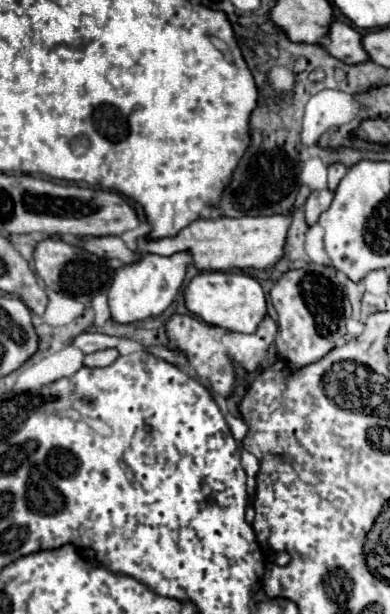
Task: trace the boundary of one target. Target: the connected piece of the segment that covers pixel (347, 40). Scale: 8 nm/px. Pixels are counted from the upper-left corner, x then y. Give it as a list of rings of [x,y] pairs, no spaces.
[[[332,21],[330,29],[326,33],[326,39],[324,39],[324,43],[326,43],[324,49],[328,55],[332,55],[348,65],[354,65],[354,63],[368,59],[366,51],[360,45],[360,39],[362,39],[362,35],[356,29],[352,29],[350,25]]]

